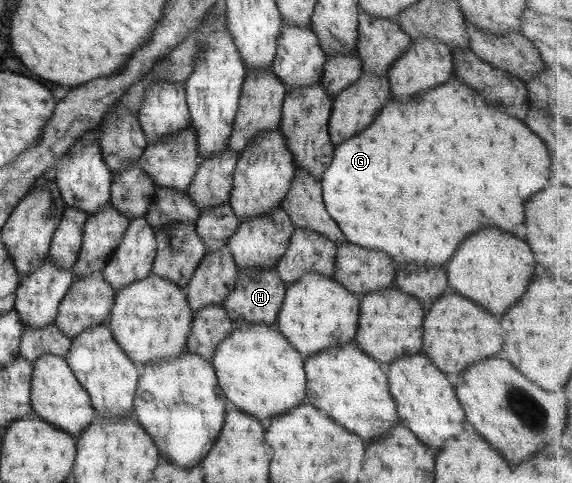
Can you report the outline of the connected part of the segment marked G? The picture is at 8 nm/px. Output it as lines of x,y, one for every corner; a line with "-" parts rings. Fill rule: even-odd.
451,76
444,84
417,94
409,102
387,102
367,130
349,137
349,139
334,147
333,159
331,159
329,167
323,171
318,181
325,210
345,235
347,243
355,244
365,249
375,248
375,250
381,250
381,252
389,254
395,262
407,262
407,264
419,264
419,266
423,266
423,264
439,266
439,264
443,264
443,262
447,262
451,258
451,254
455,252
455,248
459,246
463,236
469,236
471,232
475,232
475,228
491,224
491,226
497,226
497,228
501,228
505,232
513,232
513,228
523,222
523,200
527,200
527,196
539,192
547,184
549,158
547,158
545,148
543,141
538,136
535,136
533,132
529,132
517,118
511,118
505,112
489,108
485,104
483,96
474,92
463,82
460,82
459,79
-
437,166
445,166
445,170
453,170
453,172
433,172
433,170
441,170
-
429,174
461,174
461,176
429,176

